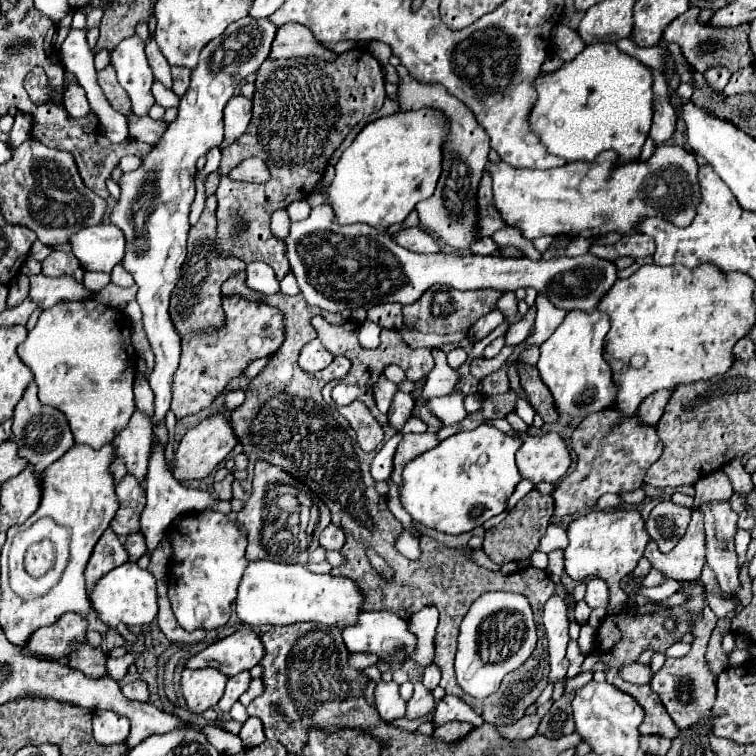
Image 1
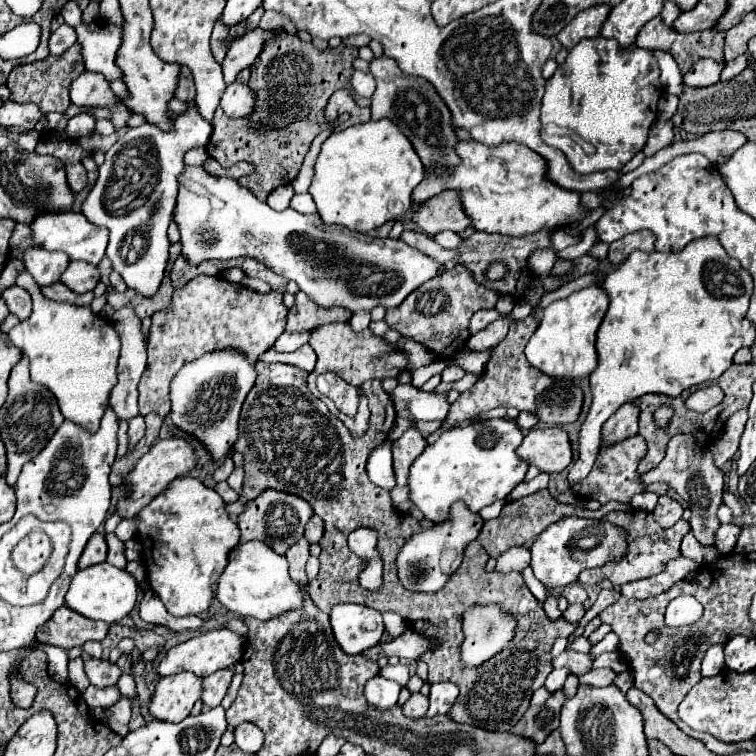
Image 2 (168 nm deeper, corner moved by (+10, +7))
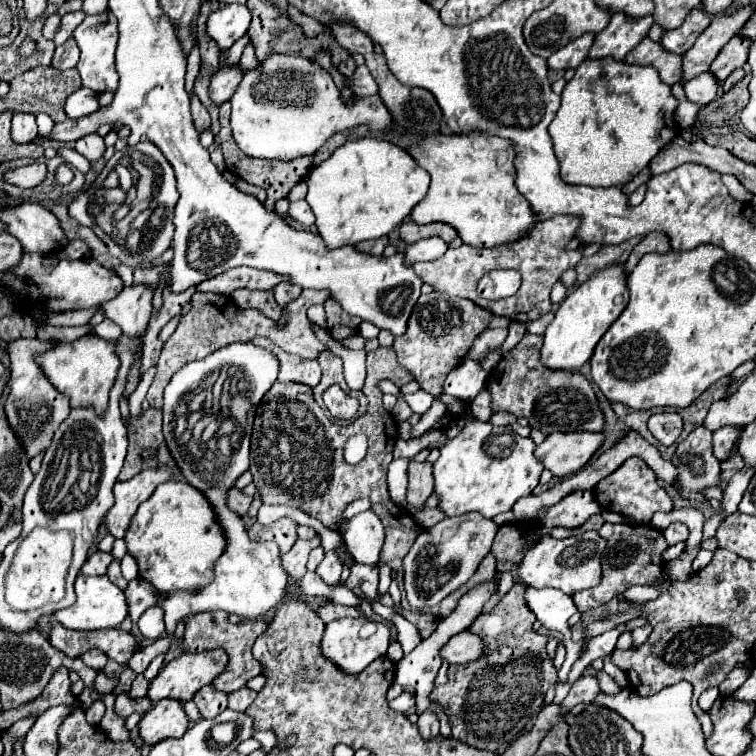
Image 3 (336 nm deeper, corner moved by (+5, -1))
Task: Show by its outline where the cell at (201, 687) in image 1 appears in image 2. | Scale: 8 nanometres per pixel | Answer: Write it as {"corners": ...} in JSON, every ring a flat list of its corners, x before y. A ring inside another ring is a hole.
{"corners":[[181,672,163,676,149,704,149,714,165,722,181,722,189,716,193,704,201,698,201,676]]}

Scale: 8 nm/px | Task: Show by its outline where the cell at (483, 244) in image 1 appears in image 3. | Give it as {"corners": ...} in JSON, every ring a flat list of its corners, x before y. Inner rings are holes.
{"corners":[[438,236,434,238,426,238,426,240,418,240,414,244,408,244,404,248,404,256,406,256,406,264,416,264,416,262,426,262,426,260,436,260,440,258,444,252,448,250,448,244,444,240,440,240]]}

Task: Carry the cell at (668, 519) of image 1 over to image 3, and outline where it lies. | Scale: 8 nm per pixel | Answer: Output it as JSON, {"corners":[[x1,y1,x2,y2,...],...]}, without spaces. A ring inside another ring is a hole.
{"corners":[[674,522,674,524,670,524,670,526,664,530,664,538,666,538,668,546,678,544,678,542,684,542,684,540,688,538,688,528,686,528,684,524,680,524,680,522]]}

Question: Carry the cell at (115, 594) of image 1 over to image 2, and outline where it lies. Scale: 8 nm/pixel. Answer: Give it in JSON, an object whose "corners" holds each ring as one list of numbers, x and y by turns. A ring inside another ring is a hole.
{"corners":[[109,562,103,564,95,564,89,566,85,570,79,570,73,580,71,580,71,588,65,596,65,604,91,618,91,620,101,620,101,622,119,622,121,618,129,616,129,612,137,606,137,580,123,568,111,566]]}

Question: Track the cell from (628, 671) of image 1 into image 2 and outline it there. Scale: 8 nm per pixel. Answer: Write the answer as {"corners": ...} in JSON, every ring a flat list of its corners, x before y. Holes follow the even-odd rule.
{"corners":[[599,668,599,670,589,670,587,674,579,676,579,684,589,684,589,686,611,686,613,680,619,674,611,668]]}

